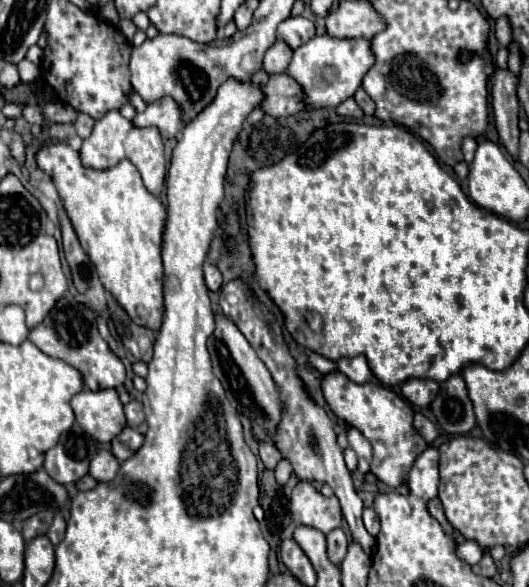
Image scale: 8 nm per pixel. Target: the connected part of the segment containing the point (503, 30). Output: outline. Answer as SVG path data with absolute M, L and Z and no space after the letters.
M505 17L503 19L499 19L497 21L497 25L495 25L495 37L497 37L497 47L501 49L501 47L509 47L509 43L511 43L511 29L509 29L509 21L505 21Z

